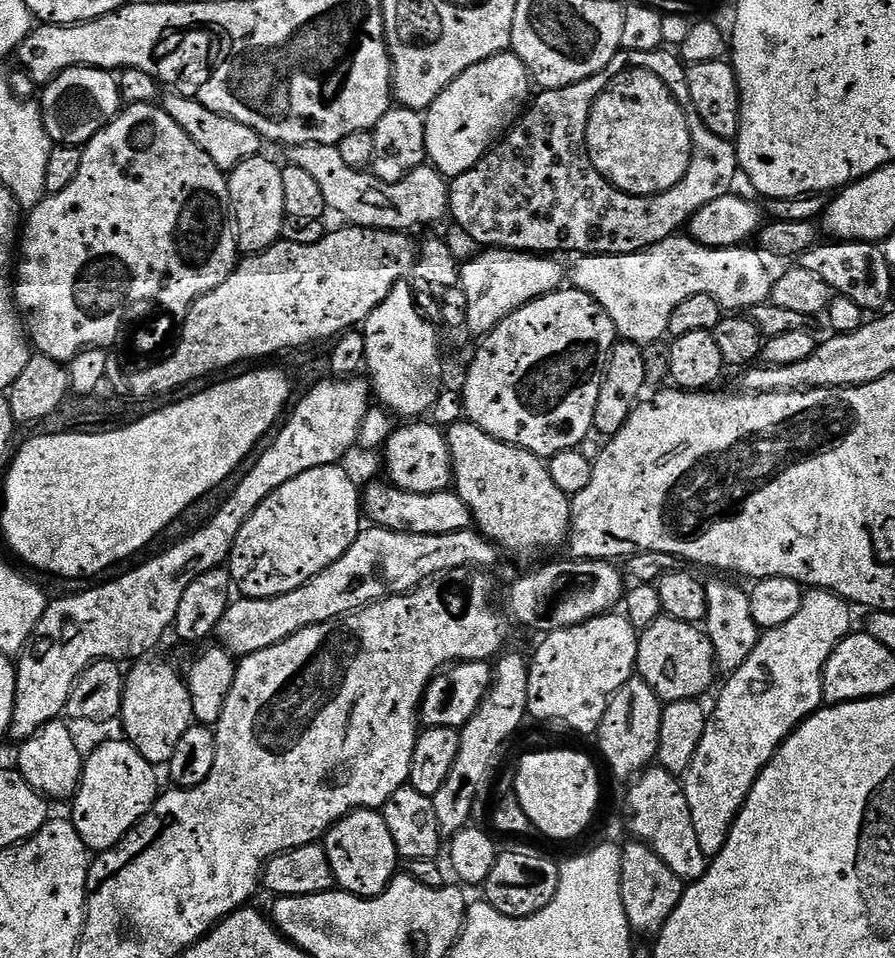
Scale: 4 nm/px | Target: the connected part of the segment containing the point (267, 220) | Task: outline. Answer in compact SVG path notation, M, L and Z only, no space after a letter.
M261 154L246 158L228 177L228 206L230 219L236 229L236 242L244 254L265 252L271 244L281 239L280 231L284 225L284 206L281 165L267 160Z

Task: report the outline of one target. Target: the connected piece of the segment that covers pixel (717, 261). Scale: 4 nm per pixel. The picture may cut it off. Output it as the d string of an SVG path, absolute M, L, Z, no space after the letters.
M677 234L634 254L581 255L577 259L580 261L570 268L570 284L578 291L590 294L590 298L594 298L594 302L598 302L598 306L602 306L602 310L610 318L610 322L614 322L616 335L621 341L643 346L652 344L656 340L663 340L668 336L670 314L674 314L674 310L678 310L678 306L681 302L686 302L686 298L694 298L694 294L710 294L718 301L721 309L732 314L759 304L769 303L770 275L768 276L767 264L769 261L763 251L753 248L752 246L707 248L693 240L691 235Z

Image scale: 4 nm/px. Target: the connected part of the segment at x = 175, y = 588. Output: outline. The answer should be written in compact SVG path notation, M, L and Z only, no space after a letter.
M200 528L180 540L169 552L148 560L137 566L133 572L104 584L101 588L92 588L89 592L80 592L77 596L64 596L61 600L53 599L35 630L35 639L30 647L19 657L18 668L22 679L16 685L16 709L12 719L11 739L16 742L29 740L40 729L57 719L65 711L72 689L77 686L80 676L98 660L139 661L164 635L169 635L175 625L178 614L178 602L186 594L186 586L202 574L221 567L232 554L233 529Z

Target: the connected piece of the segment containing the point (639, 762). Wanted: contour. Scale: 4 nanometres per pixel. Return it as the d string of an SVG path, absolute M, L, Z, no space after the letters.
M627 680L614 694L600 723L600 752L608 768L620 780L631 781L655 761L658 750L658 730L662 726L662 701L645 680Z

